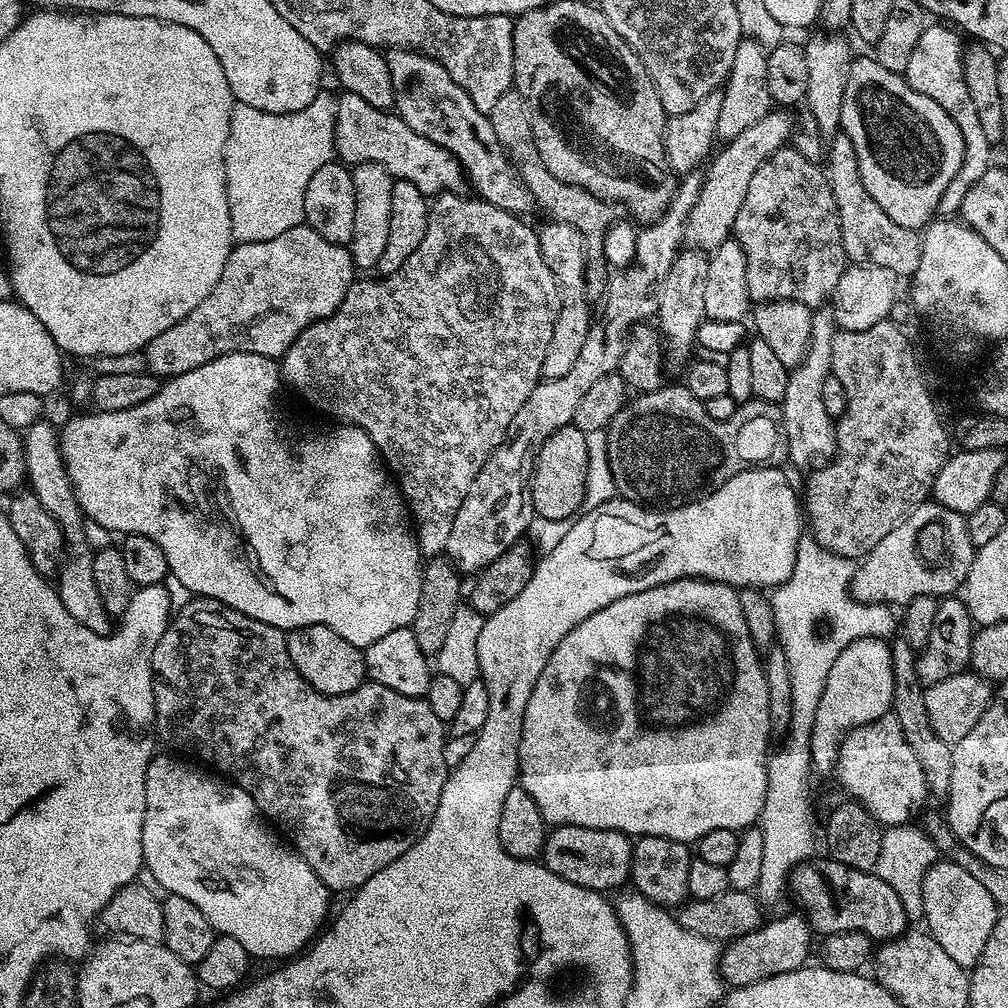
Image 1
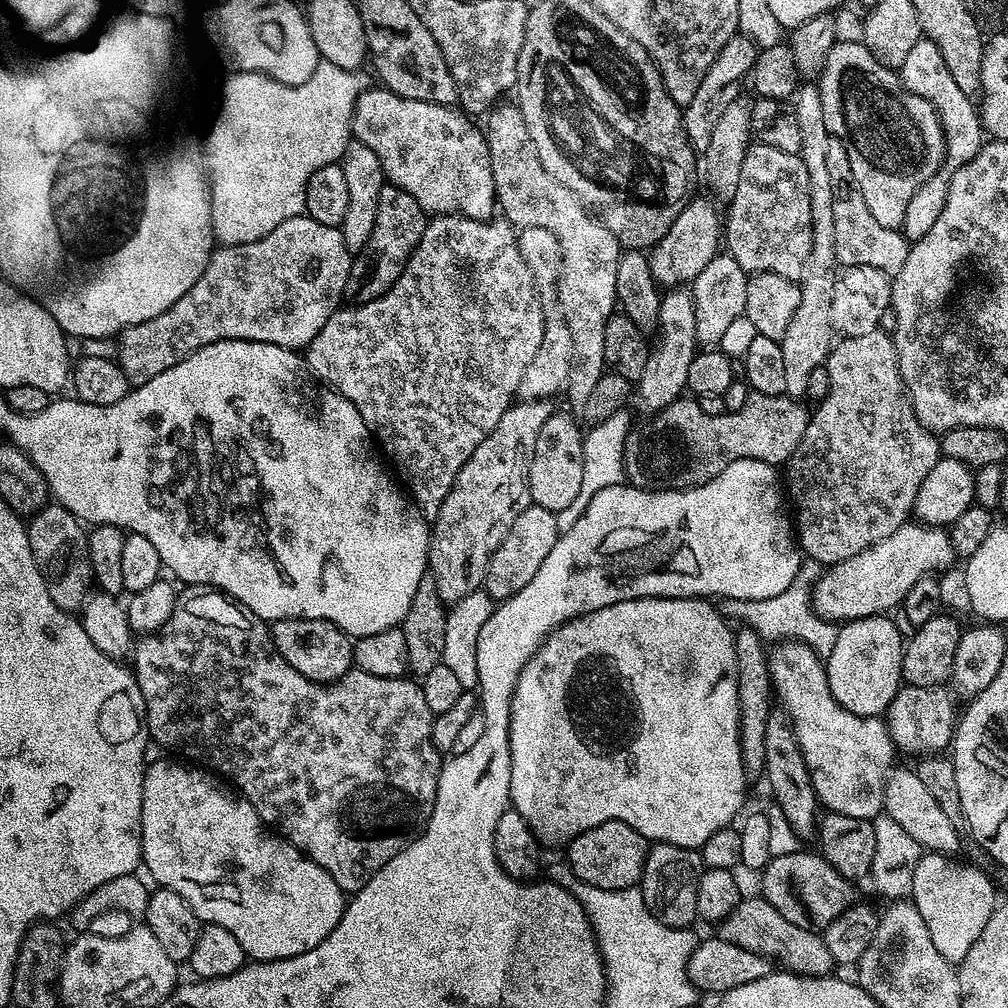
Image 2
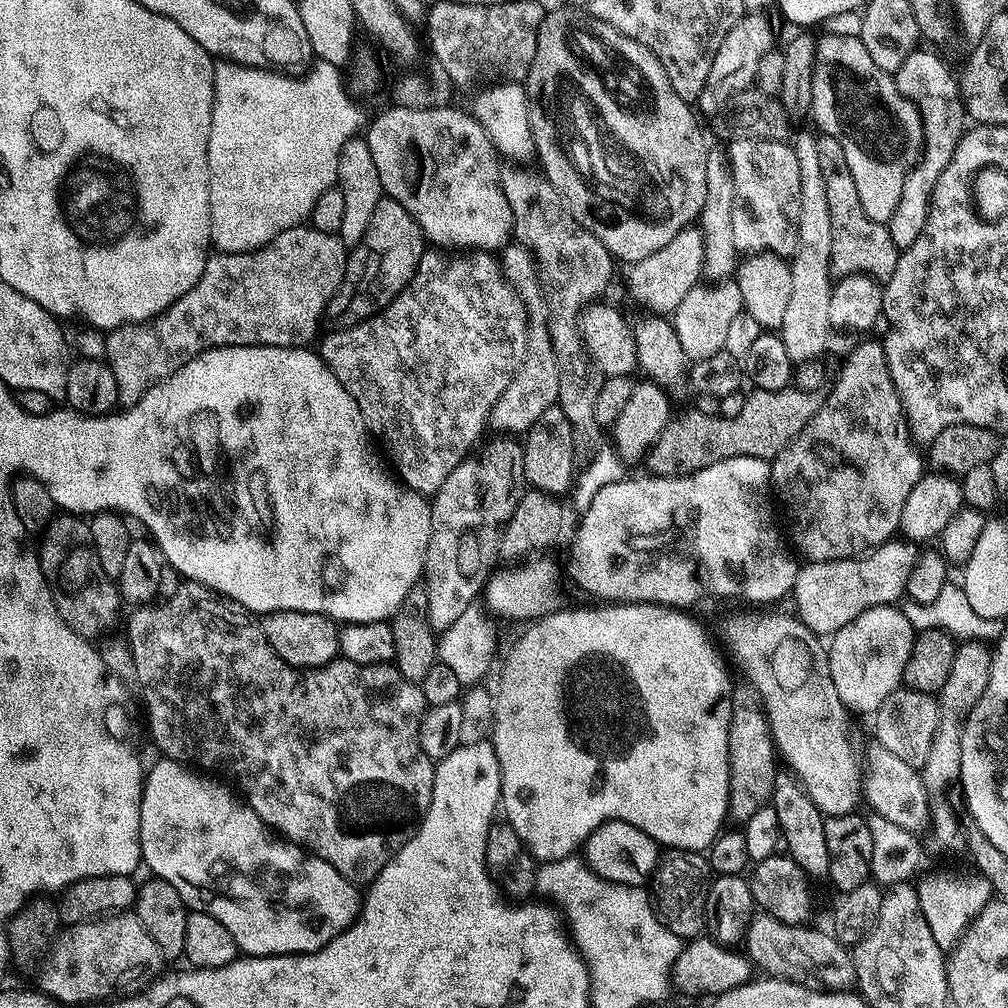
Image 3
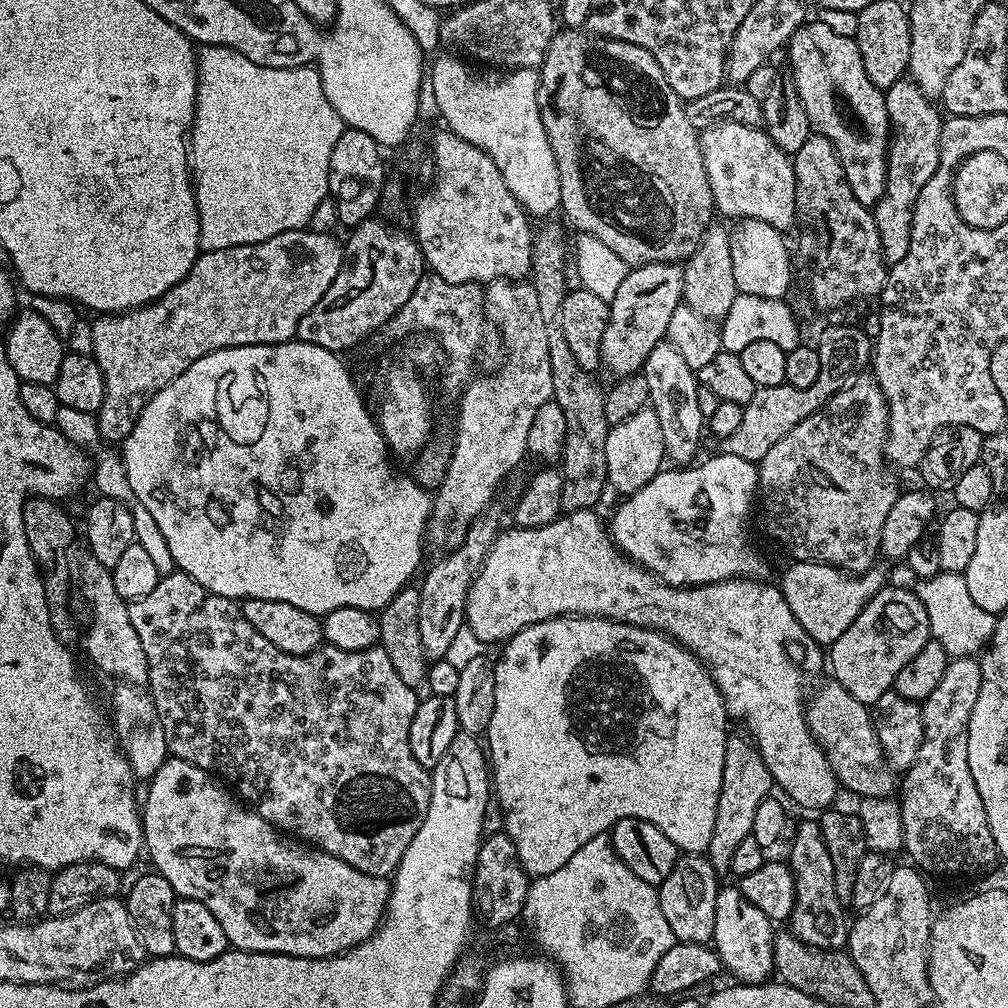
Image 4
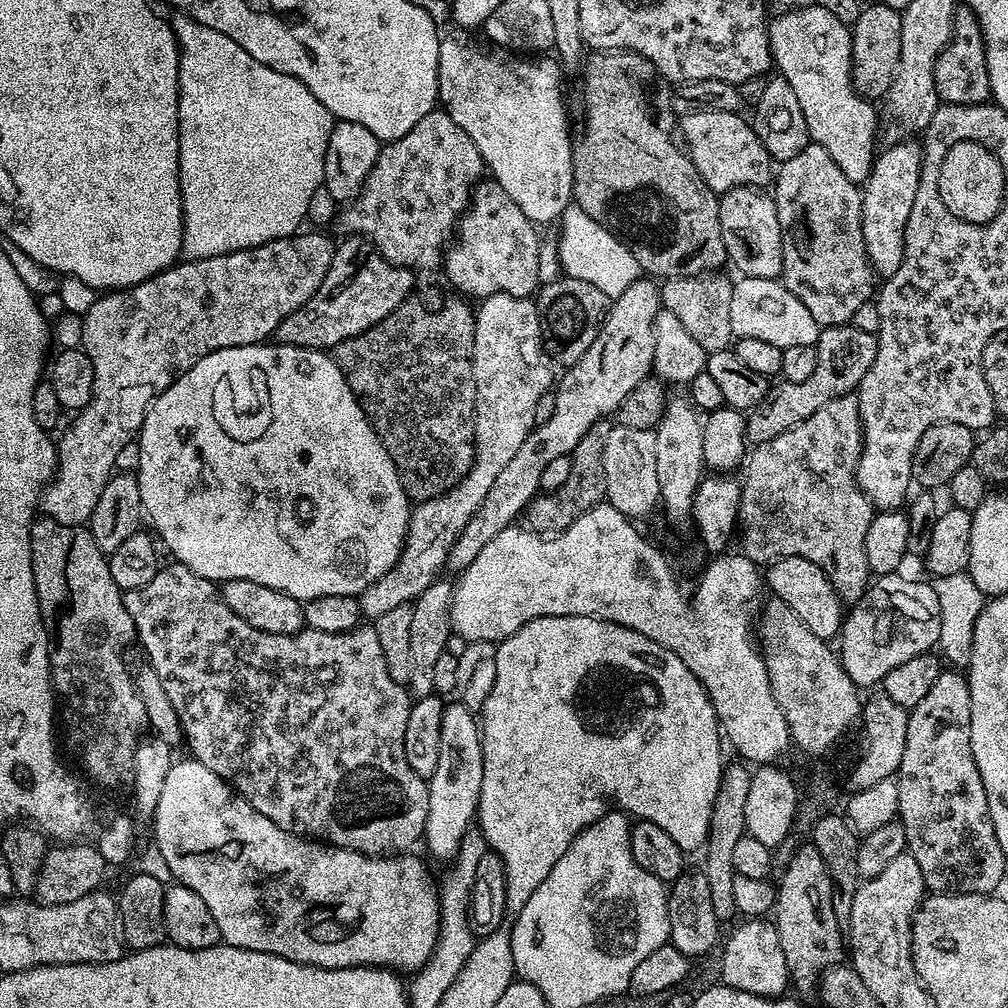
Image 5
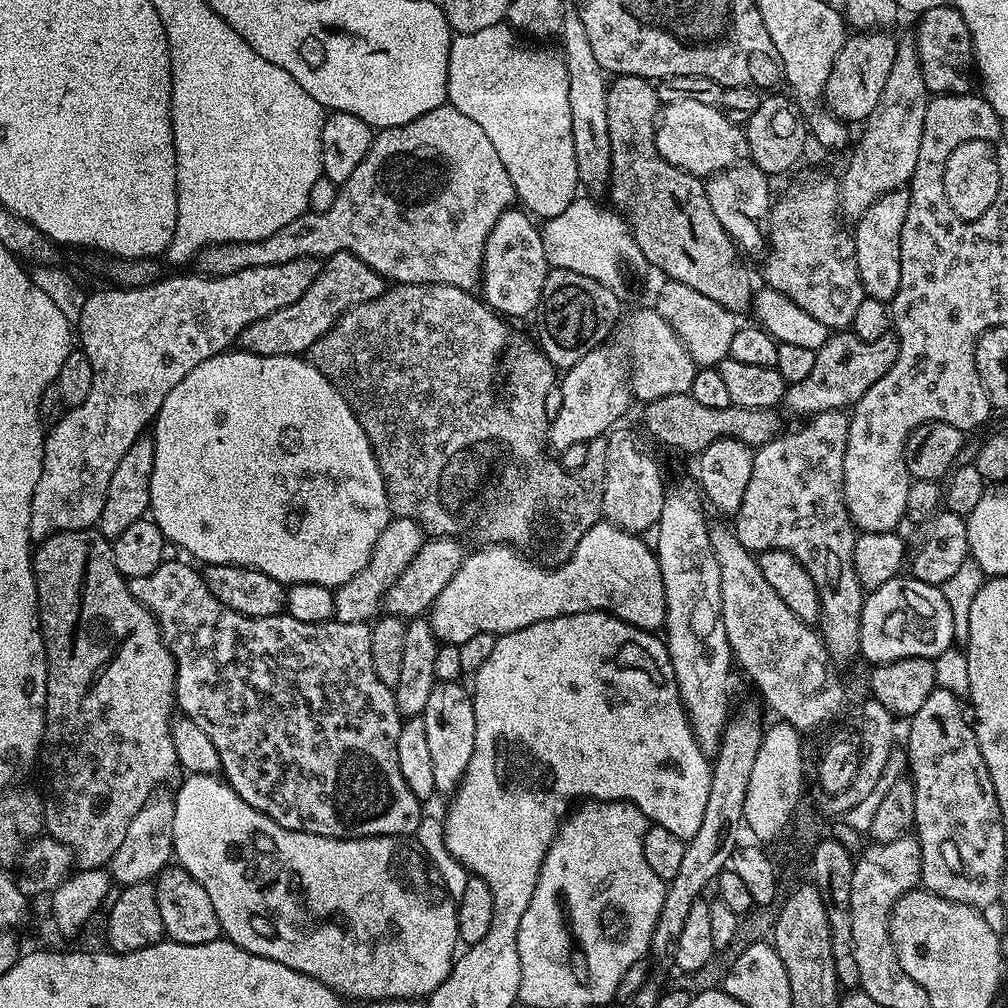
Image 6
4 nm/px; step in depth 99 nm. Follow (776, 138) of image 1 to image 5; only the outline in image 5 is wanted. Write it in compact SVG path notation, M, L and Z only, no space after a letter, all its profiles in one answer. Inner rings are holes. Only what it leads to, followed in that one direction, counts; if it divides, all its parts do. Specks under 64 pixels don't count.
M639 278L620 297L611 301L594 342L590 342L590 350L586 350L586 354L582 354L582 358L565 371L568 373L561 380L559 377L554 388L557 398L554 414L537 423L526 442L518 446L518 454L502 466L498 478L494 478L494 486L486 490L482 506L474 510L474 518L466 522L462 534L454 542L448 554L447 571L453 574L465 572L490 538L513 527L519 521L516 519L519 516L521 519L522 513L541 491L540 479L546 465L554 458L572 456L586 430L607 421L618 406L622 406L626 394L630 394L638 382L653 375L656 316L661 310L660 290L657 281L652 278Z

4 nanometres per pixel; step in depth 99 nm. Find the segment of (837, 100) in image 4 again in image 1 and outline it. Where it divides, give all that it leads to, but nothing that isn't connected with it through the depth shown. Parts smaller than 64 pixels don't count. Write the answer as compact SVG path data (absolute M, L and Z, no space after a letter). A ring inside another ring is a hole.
M856 58L846 78L840 131L847 134L850 142L854 142L858 168L870 198L874 198L874 202L878 202L878 206L882 206L882 210L886 210L886 214L898 222L898 226L923 229L937 215L936 207L942 193L946 191L946 186L950 186L950 182L954 182L954 174L958 174L962 166L964 139L954 118L950 118L950 114L946 114L946 110L942 110L934 98L918 94L918 90L904 81L901 73L886 70L886 66L882 66L875 58Z

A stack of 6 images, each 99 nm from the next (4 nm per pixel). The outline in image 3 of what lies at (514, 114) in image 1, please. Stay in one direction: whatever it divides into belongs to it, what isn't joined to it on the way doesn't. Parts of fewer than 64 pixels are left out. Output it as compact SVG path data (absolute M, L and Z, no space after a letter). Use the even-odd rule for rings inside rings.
M508 166L500 173L500 185L506 194L506 202L510 202L512 211L512 235L536 261L536 277L540 280L540 293L544 296L544 305L548 315L548 333L550 346L554 346L554 366L558 366L558 405L566 414L573 431L573 450L577 457L595 454L602 448L600 435L602 429L598 418L594 418L594 401L598 399L598 390L602 390L602 382L606 379L599 372L588 353L584 351L584 339L580 337L580 314L585 307L599 301L600 296L608 288L612 280L613 256L608 253L606 246L594 238L589 228L584 228L572 217L570 210L564 204L556 187L543 175L532 172L519 172L519 167Z

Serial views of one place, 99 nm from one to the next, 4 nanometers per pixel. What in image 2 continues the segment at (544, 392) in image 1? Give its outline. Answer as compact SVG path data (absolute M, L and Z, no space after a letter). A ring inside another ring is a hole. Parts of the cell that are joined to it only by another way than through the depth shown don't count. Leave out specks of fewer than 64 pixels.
M525 400L513 403L502 414L498 426L490 430L490 434L470 454L466 466L458 474L450 494L446 494L446 502L438 510L428 537L428 572L434 578L434 586L438 586L438 594L444 599L445 605L451 606L482 588L486 578L486 570L490 566L490 558L498 546L502 546L502 538L514 526L514 518L530 503L528 492L528 467L535 450L535 439L542 429L542 424L554 413L548 400Z

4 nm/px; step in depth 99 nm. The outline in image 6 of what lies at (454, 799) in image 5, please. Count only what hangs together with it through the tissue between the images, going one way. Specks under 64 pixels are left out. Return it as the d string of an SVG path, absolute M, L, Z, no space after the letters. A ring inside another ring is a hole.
M439 683L430 690L423 718L426 722L426 739L430 745L430 759L434 761L434 782L437 793L451 794L460 785L466 766L470 766L470 754L474 754L474 706L472 697L463 683Z

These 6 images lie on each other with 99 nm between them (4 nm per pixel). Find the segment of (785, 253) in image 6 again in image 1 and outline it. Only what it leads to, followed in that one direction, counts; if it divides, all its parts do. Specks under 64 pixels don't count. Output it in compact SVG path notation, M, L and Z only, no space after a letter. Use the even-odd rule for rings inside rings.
M837 132L827 145L826 175L838 206L845 257L853 264L868 263L870 266L886 267L899 278L912 277L918 270L921 237L918 235L917 229L898 226L898 222L894 222L894 218L890 218L890 214L886 214L886 210L882 210L882 206L878 206L878 202L874 202L874 198L870 198L858 168L858 154L854 152L854 142L850 142L850 138L844 132Z

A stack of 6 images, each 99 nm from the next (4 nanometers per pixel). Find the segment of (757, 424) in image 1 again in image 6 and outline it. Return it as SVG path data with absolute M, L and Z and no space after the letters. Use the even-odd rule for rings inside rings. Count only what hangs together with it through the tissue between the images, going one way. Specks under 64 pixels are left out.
M840 330L829 335L828 340L820 349L816 350L814 367L810 369L810 374L802 382L794 382L787 385L784 390L783 407L788 407L796 416L811 417L817 412L839 412L851 409L857 404L894 366L894 358L898 358L898 340L895 335L889 334L878 338L874 342L866 342L858 338L850 330Z

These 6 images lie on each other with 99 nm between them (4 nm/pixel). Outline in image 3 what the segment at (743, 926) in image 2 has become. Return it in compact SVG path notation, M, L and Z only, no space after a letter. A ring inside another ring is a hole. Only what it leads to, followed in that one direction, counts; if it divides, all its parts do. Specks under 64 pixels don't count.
M763 914L753 915L742 941L746 955L757 969L765 968L769 977L778 980L793 980L805 986L815 983L829 992L851 989L856 983L856 971L852 953L836 939L831 931L819 932L813 926L783 924L778 918Z

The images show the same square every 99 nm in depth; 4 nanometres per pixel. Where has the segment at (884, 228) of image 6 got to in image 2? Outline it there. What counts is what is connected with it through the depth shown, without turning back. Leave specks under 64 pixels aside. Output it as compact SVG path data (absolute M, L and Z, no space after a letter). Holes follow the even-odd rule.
M921 38L914 42L906 62L898 70L898 75L906 91L918 94L918 98L926 98L936 107L946 145L943 166L936 171L934 178L930 178L930 182L922 182L922 186L918 186L918 194L910 198L910 206L906 208L902 231L907 240L915 242L930 234L934 222L938 222L938 214L942 214L942 206L946 206L946 194L950 190L952 175L979 154L986 143L986 133L973 97L962 94L962 86L958 86L956 79L950 75L950 69L946 67L946 61L942 58L942 50L933 40Z

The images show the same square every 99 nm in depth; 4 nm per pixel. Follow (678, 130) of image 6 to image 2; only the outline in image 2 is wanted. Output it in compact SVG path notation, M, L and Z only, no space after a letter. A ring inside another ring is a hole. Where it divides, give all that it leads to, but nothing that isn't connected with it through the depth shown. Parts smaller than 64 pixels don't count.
M753 142L742 158L738 190L726 208L726 252L749 274L769 272L793 282L804 275L812 245L810 178L800 156Z

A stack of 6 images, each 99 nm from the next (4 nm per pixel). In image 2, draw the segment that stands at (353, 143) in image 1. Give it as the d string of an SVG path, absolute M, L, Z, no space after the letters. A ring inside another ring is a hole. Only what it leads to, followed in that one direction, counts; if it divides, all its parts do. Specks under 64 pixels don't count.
M365 91L357 96L352 130L359 143L378 154L378 162L382 162L387 183L404 190L410 198L418 202L418 206L422 206L426 214L459 214L470 220L493 219L498 205L485 133L481 129L479 132L471 124L471 119L468 121L458 113L452 112L456 110L451 107L403 100L393 92L379 91Z

